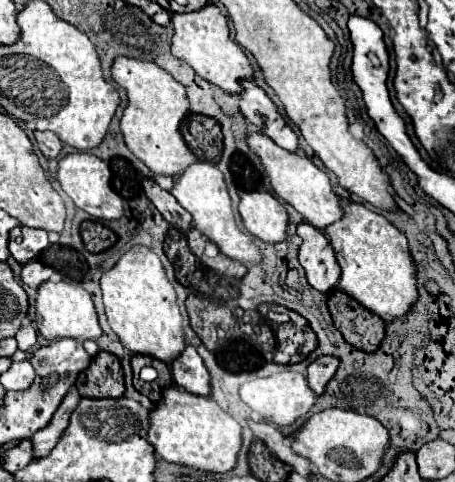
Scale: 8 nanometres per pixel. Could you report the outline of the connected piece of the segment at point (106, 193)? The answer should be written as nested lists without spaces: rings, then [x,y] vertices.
[[[88,152],[66,154],[58,162],[56,178],[62,190],[74,200],[74,204],[80,210],[88,212],[90,216],[100,218],[100,220],[116,220],[122,216],[122,198],[110,186],[110,168],[104,160],[96,158],[94,154],[88,154]]]

